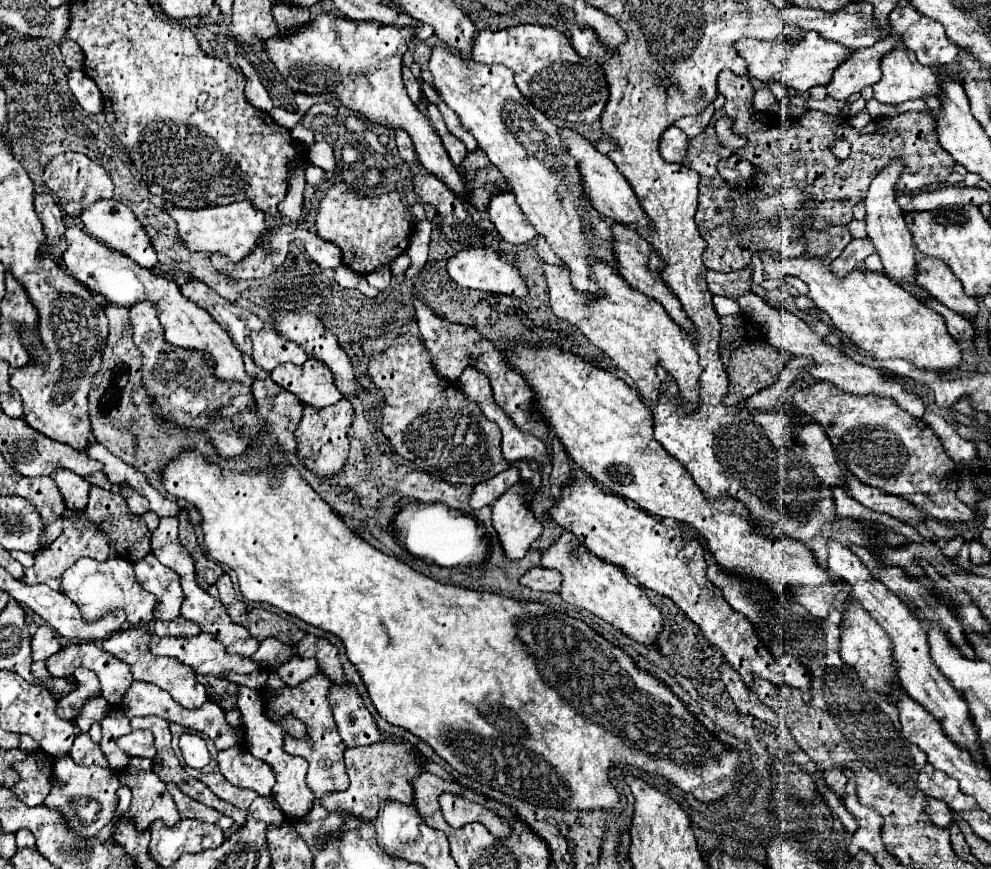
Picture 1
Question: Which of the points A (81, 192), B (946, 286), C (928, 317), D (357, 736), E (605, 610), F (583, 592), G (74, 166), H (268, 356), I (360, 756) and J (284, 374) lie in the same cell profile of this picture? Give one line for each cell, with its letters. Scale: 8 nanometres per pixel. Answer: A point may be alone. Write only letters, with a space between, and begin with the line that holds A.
A G
B
C
D
E F
H
I
J

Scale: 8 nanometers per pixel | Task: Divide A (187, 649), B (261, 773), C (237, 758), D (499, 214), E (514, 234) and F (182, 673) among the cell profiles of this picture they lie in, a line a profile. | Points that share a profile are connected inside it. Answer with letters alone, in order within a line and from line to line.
A
B C
D E
F

